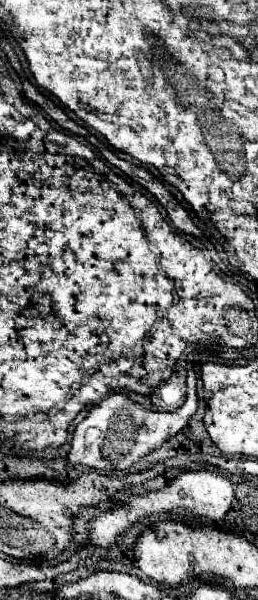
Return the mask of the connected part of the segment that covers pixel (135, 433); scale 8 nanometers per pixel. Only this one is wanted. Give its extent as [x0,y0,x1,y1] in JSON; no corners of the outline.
[68,366,196,476]

